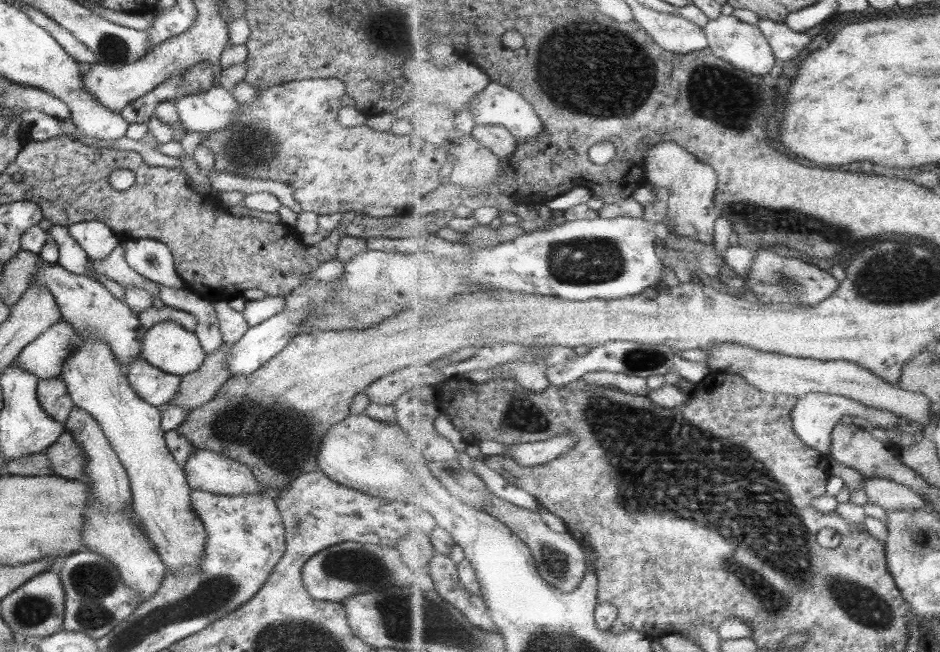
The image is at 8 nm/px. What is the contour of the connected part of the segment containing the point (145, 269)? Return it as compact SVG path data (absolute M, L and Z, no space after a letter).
M149 238L122 243L127 266L139 276L166 287L183 289L184 282L175 272L171 251L162 242Z

